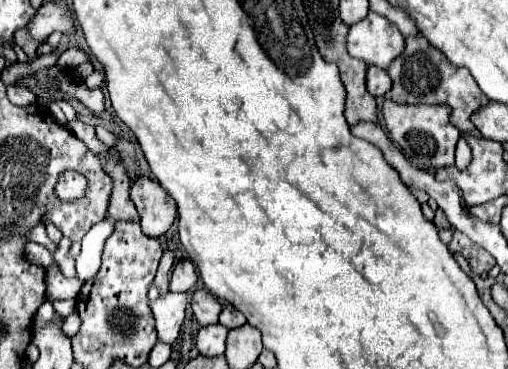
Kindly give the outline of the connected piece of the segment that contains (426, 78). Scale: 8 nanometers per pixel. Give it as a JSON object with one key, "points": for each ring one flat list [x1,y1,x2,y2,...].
{"points":[[423,34,417,36,407,36,405,38,405,50,401,56,397,56,391,66,389,66,389,76,393,80,393,88,389,92,389,98,397,104,447,104,453,108,451,114,451,122,463,132,463,134,471,134,471,136,481,136,477,132,477,128,473,126,473,122,469,120,469,116,479,110,481,106,485,106,489,102,489,98,485,98,485,94,481,94,479,86,475,84,473,76,469,74,469,70,465,68,455,68,449,66,447,58,433,48]]}

